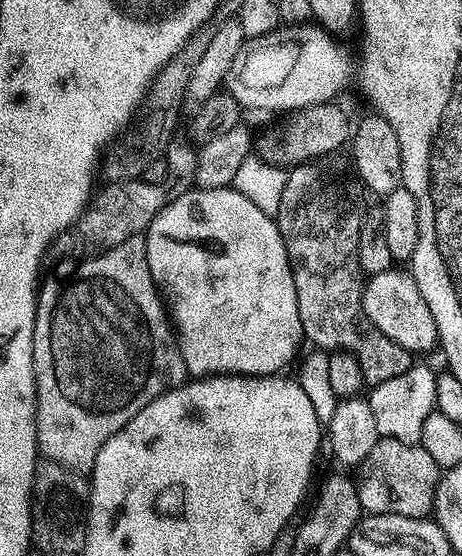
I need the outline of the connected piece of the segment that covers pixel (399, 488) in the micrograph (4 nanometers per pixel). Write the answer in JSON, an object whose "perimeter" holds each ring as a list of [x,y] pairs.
{"perimeter":[[[381,437],[357,468],[359,500],[368,515],[425,519],[434,512],[440,474],[437,461],[425,453],[423,446]]]}

